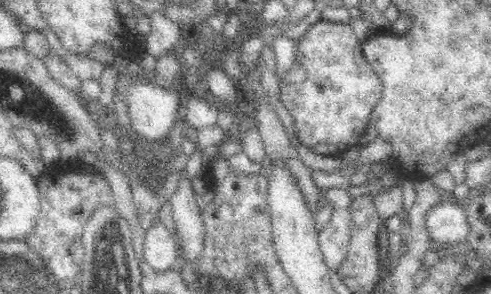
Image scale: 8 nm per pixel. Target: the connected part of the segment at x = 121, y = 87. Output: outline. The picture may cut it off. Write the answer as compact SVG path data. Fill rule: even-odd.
M119 73L115 93L117 100L126 99L132 128L140 136L140 139L147 141L149 145L154 142L166 143L175 124L183 122L182 98L173 89L162 90L151 84L129 84L127 78Z

